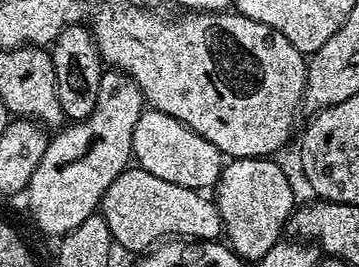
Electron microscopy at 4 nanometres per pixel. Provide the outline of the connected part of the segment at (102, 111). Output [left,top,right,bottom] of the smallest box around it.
[26,71,146,238]

